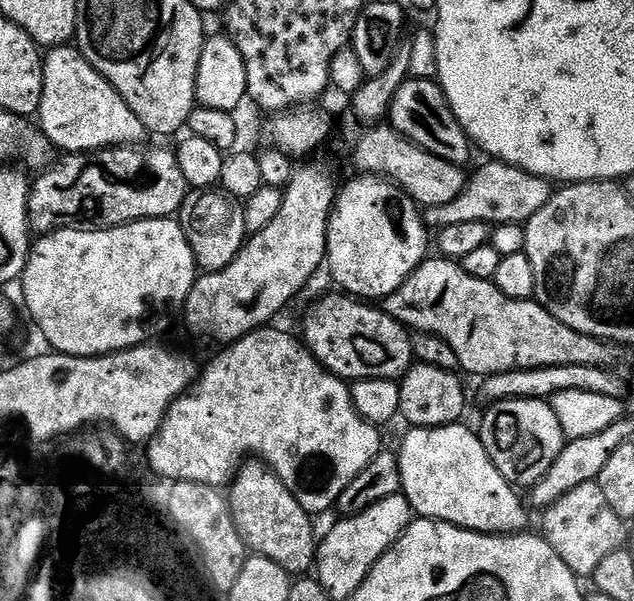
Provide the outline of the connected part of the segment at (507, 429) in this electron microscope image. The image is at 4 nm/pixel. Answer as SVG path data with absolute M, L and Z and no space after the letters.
M505 399L490 406L479 423L479 431L487 431L493 439L493 447L513 467L515 485L528 489L542 479L551 469L559 453L565 448L567 436L560 419L553 411L552 402L538 399Z

